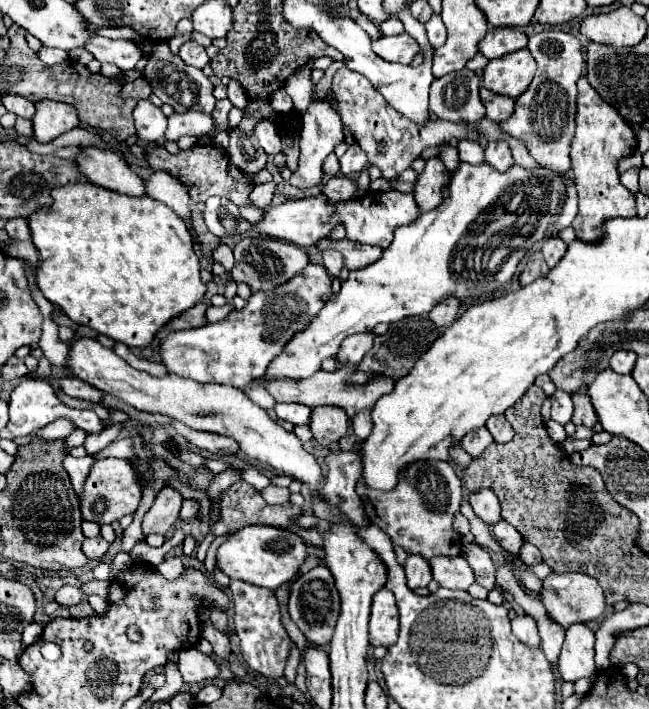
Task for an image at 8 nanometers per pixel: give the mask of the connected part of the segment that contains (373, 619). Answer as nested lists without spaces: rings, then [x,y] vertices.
[[[380,589],[376,597],[372,599],[372,611],[370,611],[370,645],[392,645],[398,641],[398,607],[394,601],[394,595],[388,589]]]

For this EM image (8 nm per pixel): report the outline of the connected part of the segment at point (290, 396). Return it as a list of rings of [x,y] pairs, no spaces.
[[[340,367],[332,373],[326,373],[326,371],[320,371],[320,373],[314,373],[312,377],[306,377],[306,379],[288,379],[284,377],[284,381],[268,381],[268,393],[274,397],[276,403],[302,403],[302,405],[308,405],[308,407],[320,407],[320,405],[336,405],[336,407],[342,407],[346,409],[348,417],[354,417],[360,409],[366,409],[366,407],[374,407],[374,403],[392,391],[394,387],[394,381],[388,379],[388,377],[374,377],[368,385],[362,385],[362,387],[354,387],[354,385],[348,385],[348,377],[352,377],[356,371],[356,367]]]

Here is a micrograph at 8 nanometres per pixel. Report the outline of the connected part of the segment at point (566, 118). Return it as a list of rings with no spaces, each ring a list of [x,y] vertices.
[[[542,31],[530,37],[528,49],[538,63],[534,81],[516,99],[516,107],[508,121],[498,123],[500,131],[522,141],[540,167],[564,173],[570,169],[570,141],[576,117],[576,81],[582,77],[584,51],[576,35],[564,31]]]

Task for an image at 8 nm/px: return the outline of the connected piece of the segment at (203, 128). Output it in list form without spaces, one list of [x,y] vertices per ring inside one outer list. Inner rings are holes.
[[[188,111],[188,113],[172,113],[168,117],[168,129],[164,137],[168,141],[178,141],[184,135],[196,135],[206,137],[210,131],[214,131],[214,119],[200,111]]]

